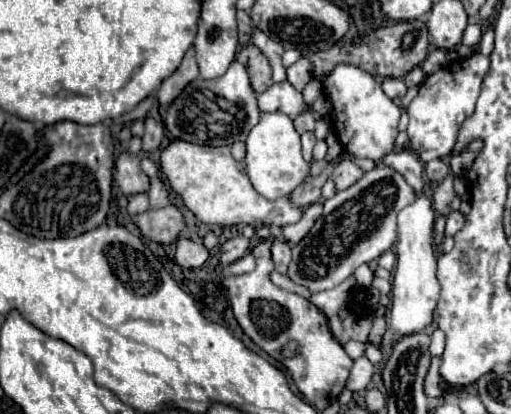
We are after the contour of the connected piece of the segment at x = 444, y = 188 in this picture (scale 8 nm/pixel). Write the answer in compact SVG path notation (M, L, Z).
M446 175L442 183L436 185L434 195L432 195L432 207L436 213L448 215L450 213L450 203L454 199L454 185L452 185L452 175Z

